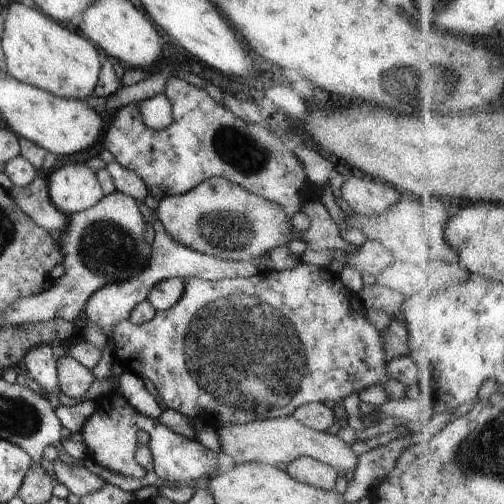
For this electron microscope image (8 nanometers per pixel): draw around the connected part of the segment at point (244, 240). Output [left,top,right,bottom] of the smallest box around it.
[157,177,295,261]

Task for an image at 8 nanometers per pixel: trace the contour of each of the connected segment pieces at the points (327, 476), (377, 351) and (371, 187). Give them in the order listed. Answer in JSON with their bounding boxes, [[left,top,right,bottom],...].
[[286,456,337,490],[111,262,401,429],[340,177,403,217]]

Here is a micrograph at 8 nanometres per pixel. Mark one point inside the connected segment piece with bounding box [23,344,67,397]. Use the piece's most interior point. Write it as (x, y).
(40, 361)

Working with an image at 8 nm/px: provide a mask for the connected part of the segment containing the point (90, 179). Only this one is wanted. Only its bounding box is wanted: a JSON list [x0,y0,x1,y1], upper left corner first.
[46,163,104,215]

